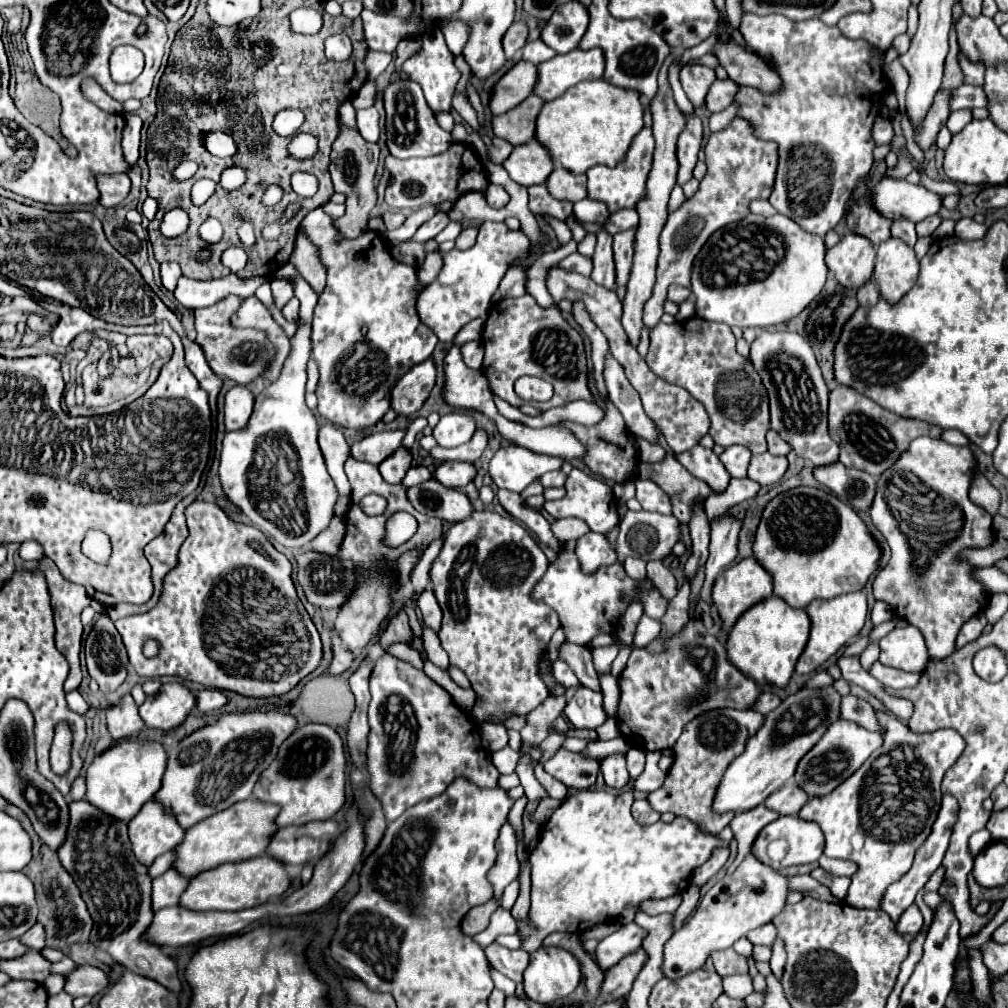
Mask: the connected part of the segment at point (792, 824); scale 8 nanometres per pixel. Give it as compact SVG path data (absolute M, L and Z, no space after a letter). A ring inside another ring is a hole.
M797 815L791 817L779 817L777 821L769 823L755 839L751 853L765 865L773 869L783 869L789 865L803 865L813 863L823 853L823 833L817 823L803 821ZM775 839L785 839L789 843L789 851L781 861L773 861L767 855L767 847Z

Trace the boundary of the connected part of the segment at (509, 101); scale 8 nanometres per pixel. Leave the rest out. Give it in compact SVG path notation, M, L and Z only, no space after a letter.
M529 61L515 63L495 85L489 97L489 109L493 115L507 113L527 99L537 81L537 67Z

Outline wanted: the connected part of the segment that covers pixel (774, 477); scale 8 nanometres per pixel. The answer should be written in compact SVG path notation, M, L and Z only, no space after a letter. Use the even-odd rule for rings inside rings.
M761 453L751 459L749 479L761 485L773 485L785 475L787 467L789 467L787 457L775 457L771 453Z

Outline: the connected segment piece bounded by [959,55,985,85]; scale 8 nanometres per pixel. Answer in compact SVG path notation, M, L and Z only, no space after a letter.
M961 55L961 61L959 61L963 73L965 73L965 83L973 83L973 85L983 85L983 65L981 63L969 63L963 55Z

